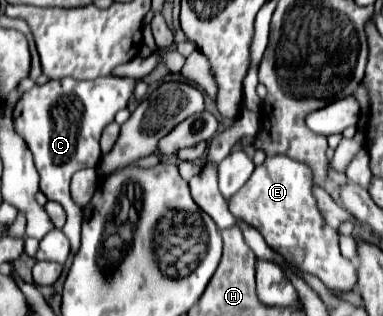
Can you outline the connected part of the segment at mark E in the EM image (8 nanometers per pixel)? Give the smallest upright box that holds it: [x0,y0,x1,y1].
[229,156,357,294]

